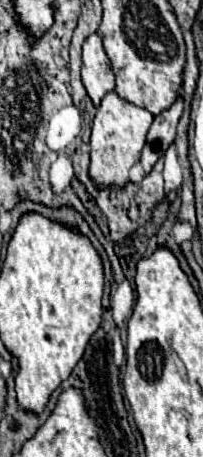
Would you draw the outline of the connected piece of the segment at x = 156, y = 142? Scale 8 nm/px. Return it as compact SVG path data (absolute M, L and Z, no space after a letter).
M177 97L177 101L171 105L171 109L167 109L155 117L155 121L147 133L147 143L141 151L143 175L147 175L153 169L153 165L163 157L163 153L169 149L169 145L175 143L177 121L181 117L181 111L183 111L183 99Z

